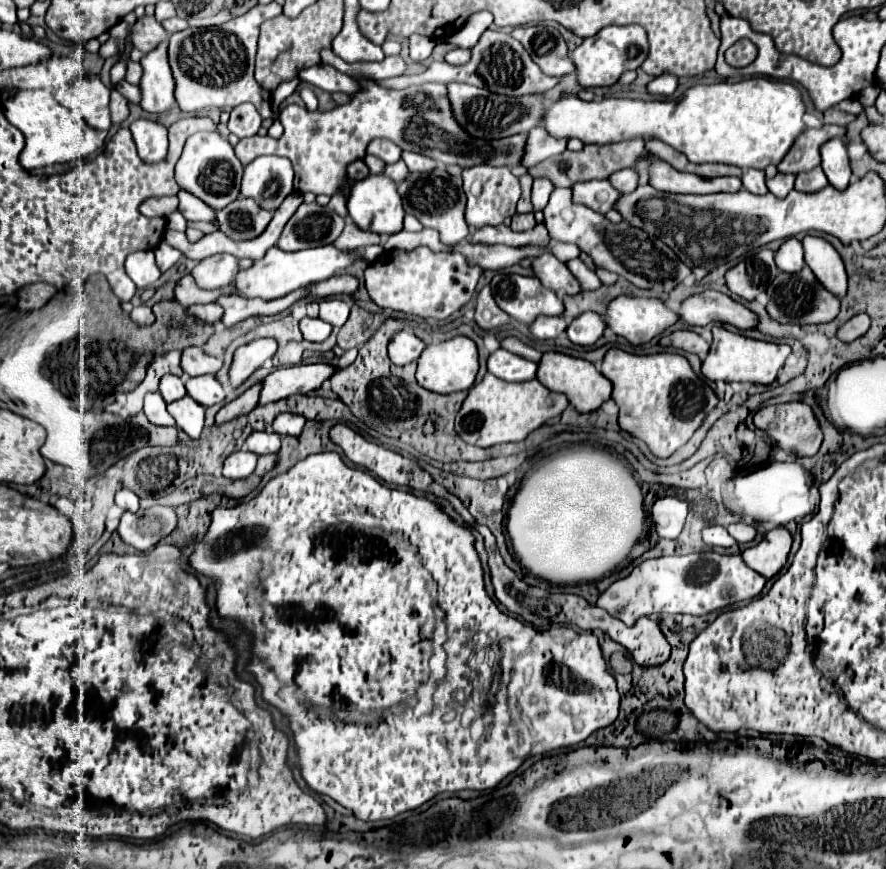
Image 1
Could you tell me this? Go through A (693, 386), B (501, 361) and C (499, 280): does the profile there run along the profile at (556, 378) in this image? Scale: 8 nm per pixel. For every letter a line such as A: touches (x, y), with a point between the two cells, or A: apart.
A: touches (607, 379)
B: touches (536, 370)
C: apart

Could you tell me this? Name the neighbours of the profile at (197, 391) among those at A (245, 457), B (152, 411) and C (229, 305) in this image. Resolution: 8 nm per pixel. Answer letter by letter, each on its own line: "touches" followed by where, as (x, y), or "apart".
A: apart
B: apart
C: apart

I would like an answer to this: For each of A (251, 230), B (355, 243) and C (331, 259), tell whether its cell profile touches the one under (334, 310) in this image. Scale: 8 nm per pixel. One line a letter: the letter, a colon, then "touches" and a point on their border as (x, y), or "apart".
A: apart
B: apart
C: apart

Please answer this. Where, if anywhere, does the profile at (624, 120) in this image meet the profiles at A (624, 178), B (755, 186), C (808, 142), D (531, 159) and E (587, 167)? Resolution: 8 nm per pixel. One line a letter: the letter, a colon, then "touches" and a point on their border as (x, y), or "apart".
A: apart
B: touches (754, 167)
C: touches (791, 145)
D: touches (553, 135)
E: touches (617, 141)

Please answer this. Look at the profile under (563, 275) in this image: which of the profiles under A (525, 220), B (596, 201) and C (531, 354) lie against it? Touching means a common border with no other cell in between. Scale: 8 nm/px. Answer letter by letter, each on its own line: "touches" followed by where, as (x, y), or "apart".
A: apart
B: apart
C: apart

